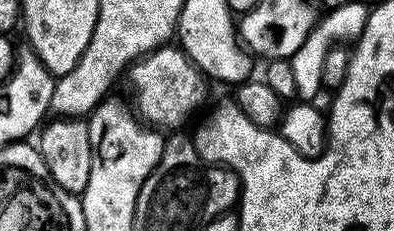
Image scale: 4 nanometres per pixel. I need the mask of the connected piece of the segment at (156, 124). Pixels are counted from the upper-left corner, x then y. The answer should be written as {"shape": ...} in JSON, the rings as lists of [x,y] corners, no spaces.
{"shape":[[[165,45],[137,59],[127,68],[128,87],[132,90],[134,111],[145,124],[156,129],[180,129],[199,109],[208,95],[209,84],[203,71],[192,64],[192,59],[179,46]]]}

